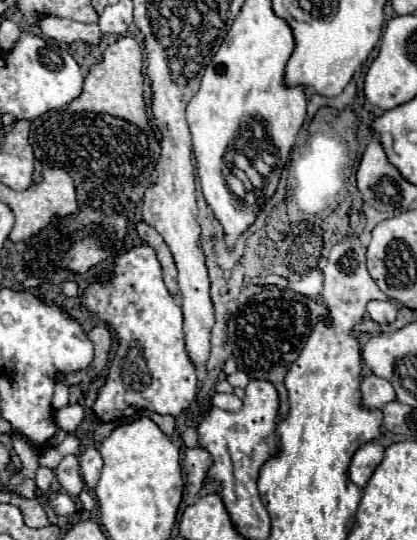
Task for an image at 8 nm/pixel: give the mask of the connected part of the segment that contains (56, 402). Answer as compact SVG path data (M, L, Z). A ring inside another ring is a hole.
M63 382L55 384L55 392L53 392L53 408L59 410L63 406L67 406L69 402L69 394L67 394L67 386Z

